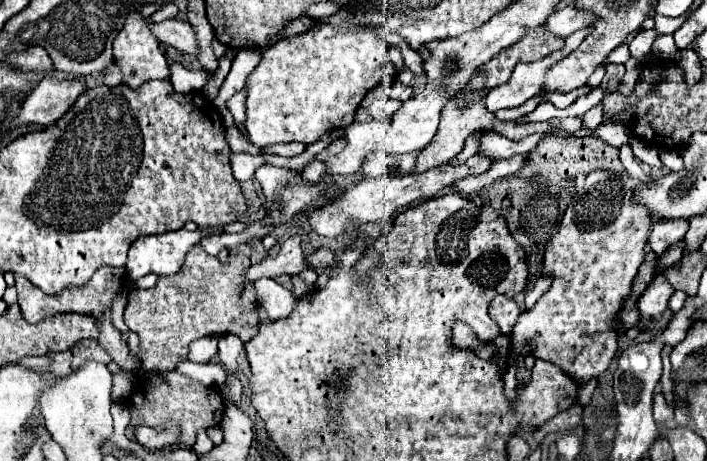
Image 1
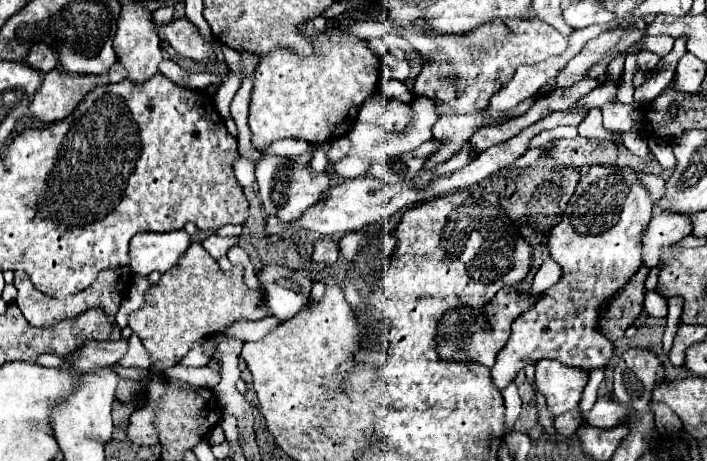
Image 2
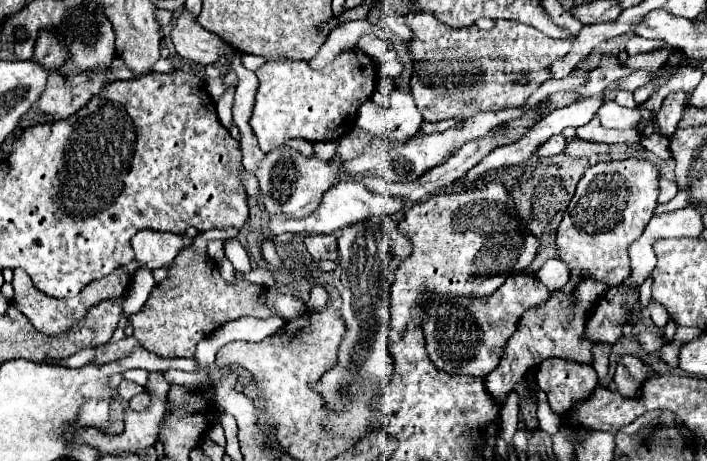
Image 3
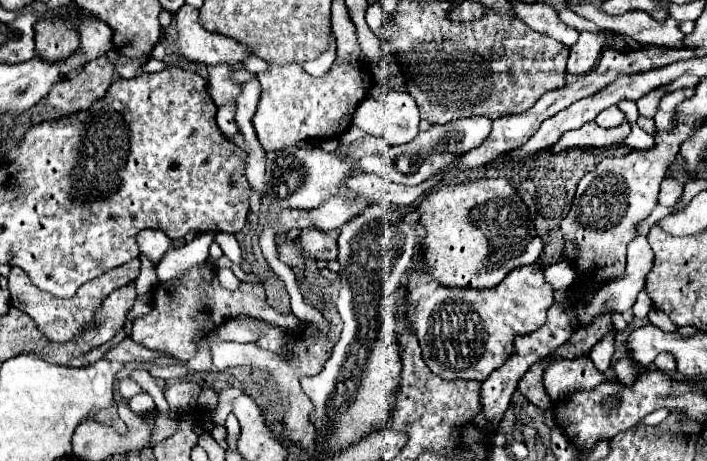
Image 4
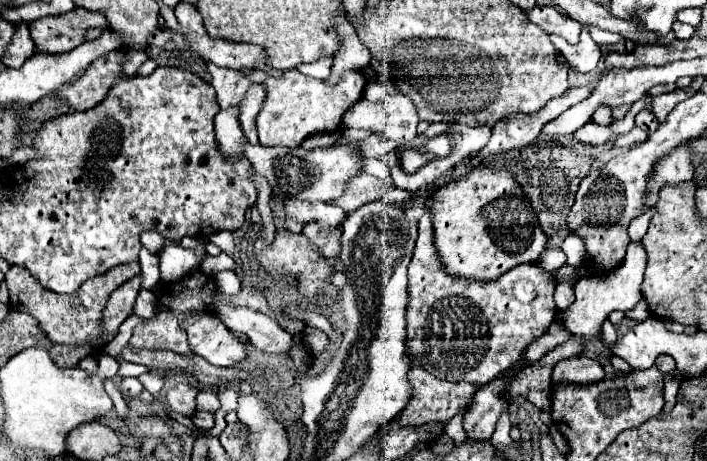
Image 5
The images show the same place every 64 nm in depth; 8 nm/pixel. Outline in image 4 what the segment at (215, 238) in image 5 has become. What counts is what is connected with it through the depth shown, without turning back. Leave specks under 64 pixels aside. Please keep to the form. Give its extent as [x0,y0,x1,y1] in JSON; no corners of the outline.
[216,232,244,266]

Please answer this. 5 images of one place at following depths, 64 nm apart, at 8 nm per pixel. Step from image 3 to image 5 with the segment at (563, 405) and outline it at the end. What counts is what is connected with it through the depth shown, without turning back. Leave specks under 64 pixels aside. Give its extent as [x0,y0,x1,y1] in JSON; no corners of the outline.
[552,354,604,384]

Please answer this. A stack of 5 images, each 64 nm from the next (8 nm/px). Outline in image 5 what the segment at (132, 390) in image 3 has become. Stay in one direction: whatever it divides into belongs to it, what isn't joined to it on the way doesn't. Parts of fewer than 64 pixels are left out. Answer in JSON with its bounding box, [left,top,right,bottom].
[120,378,142,398]

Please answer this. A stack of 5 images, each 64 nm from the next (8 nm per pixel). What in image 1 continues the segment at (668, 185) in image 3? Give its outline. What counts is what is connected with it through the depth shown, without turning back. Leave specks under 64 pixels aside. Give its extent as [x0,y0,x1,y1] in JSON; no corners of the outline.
[620,144,652,184]

